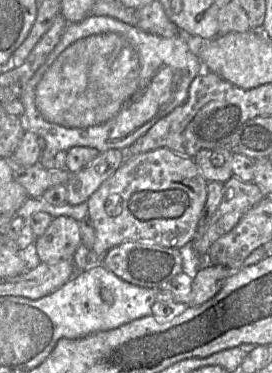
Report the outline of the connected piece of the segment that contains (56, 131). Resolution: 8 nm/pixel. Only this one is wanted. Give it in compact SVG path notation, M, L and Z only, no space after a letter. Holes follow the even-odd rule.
M88 16L79 23L68 23L59 43L49 54L45 63L28 81L19 99L24 105L24 112L19 116L23 129L44 138L46 142L46 147L42 151L44 154L58 151L67 152L72 147L91 147L100 153L109 149L127 149L157 121L187 101L190 84L204 71L201 60L190 50L186 37L183 34L171 38L153 35L144 32L137 26L129 25L108 16ZM104 33L122 35L136 50L140 62L137 91L116 110L112 118L99 125L87 128L68 128L46 121L35 106L36 87L41 78L54 60L72 44L89 36Z

